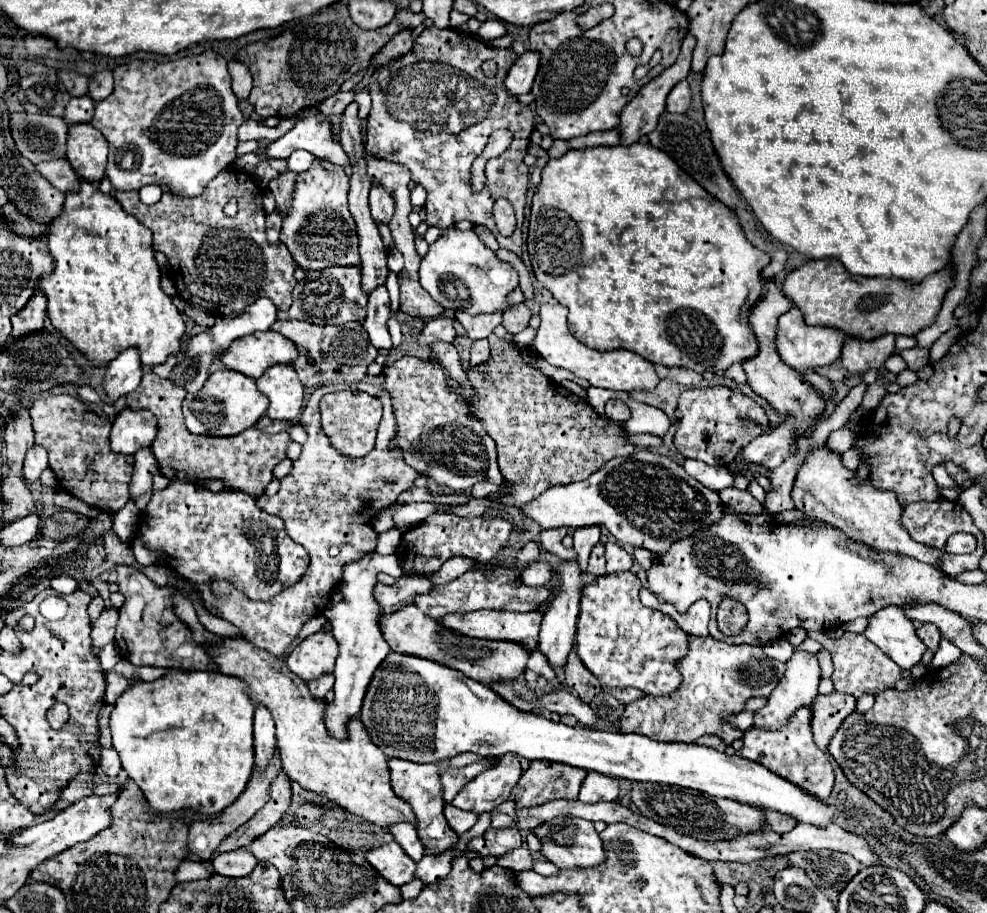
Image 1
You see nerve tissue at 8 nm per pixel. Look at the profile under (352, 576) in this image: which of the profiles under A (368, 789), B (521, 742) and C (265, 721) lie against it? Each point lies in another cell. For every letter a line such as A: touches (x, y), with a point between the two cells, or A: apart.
A: touches (330, 734)
B: touches (371, 681)
C: apart

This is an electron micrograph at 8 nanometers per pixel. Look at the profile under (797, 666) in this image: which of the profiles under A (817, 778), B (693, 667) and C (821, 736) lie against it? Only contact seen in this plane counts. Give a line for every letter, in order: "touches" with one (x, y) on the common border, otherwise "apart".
A: touches (784, 724)
B: touches (778, 680)
C: touches (813, 699)

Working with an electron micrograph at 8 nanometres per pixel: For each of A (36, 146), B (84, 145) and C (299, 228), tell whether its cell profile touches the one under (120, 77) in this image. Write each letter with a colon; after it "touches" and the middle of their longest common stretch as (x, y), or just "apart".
A: apart
B: touches (107, 144)
C: apart

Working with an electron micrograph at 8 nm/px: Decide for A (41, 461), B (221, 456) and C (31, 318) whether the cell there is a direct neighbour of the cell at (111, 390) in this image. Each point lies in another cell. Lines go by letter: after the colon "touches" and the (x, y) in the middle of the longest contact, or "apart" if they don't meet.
A: apart
B: touches (138, 384)
C: apart

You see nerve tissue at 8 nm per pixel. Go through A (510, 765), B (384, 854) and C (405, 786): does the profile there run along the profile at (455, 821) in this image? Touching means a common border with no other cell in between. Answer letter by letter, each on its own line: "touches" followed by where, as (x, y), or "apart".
A: touches (463, 809)
B: apart
C: touches (447, 821)

